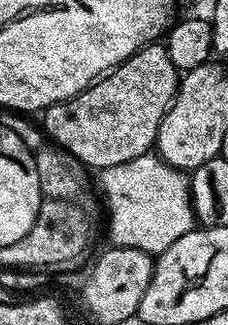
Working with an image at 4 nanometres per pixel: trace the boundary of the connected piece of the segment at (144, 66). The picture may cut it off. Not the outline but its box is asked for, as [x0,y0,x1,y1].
[43,42,179,169]

